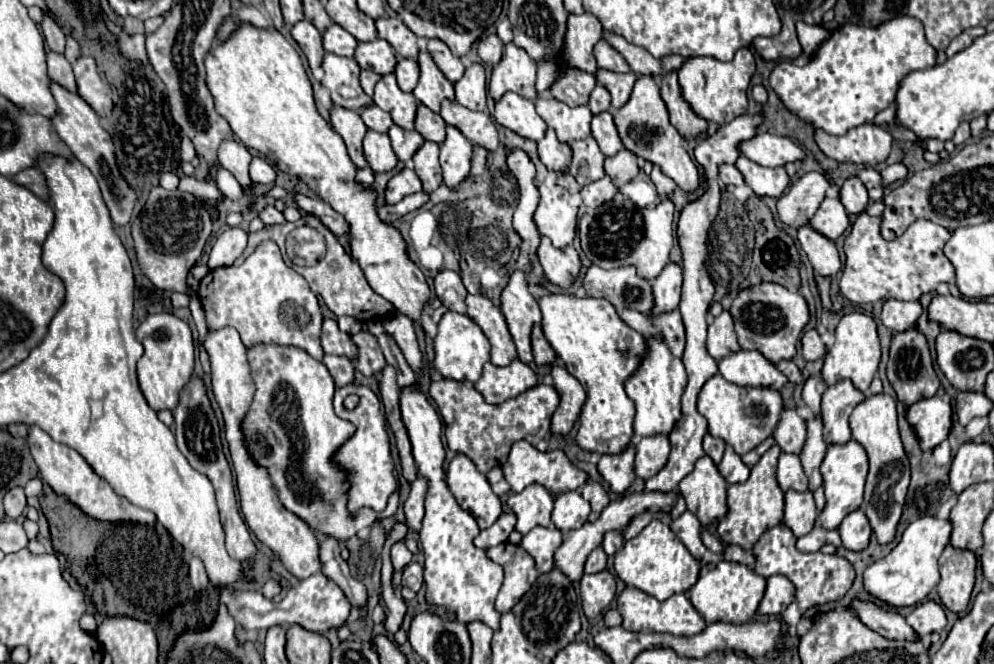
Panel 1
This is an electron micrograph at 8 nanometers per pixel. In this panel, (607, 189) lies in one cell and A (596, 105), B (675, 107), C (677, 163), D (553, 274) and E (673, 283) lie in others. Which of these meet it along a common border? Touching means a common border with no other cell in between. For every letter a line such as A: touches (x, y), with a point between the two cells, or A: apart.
A: apart
B: apart
C: apart
D: apart
E: apart

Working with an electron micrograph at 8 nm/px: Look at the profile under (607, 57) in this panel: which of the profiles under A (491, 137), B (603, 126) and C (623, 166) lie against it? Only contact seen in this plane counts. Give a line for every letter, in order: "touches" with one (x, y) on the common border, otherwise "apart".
A: apart
B: apart
C: apart

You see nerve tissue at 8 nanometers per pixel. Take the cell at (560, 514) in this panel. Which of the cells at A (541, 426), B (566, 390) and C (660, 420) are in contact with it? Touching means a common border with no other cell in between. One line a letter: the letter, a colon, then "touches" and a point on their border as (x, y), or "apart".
A: apart
B: apart
C: apart

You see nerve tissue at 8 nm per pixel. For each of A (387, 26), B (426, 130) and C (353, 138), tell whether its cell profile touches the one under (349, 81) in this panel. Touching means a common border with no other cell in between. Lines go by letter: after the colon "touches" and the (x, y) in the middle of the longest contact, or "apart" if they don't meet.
A: apart
B: apart
C: touches (347, 108)

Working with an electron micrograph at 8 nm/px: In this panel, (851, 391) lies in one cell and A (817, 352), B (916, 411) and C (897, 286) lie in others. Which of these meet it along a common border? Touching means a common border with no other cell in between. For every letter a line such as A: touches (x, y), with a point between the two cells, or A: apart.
A: apart
B: apart
C: apart

